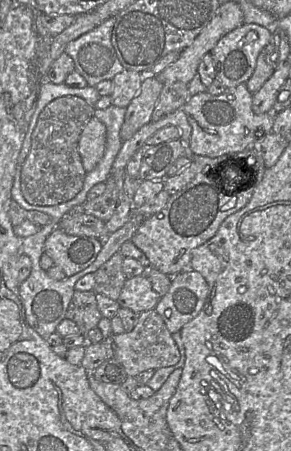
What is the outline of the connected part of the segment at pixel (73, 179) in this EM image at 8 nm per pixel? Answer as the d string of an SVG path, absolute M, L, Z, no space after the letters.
M68 95L54 99L40 113L32 133L30 151L21 165L21 191L32 205L57 205L74 198L82 189L86 171L78 143L94 108L83 98Z

